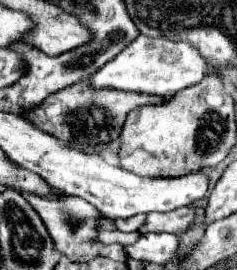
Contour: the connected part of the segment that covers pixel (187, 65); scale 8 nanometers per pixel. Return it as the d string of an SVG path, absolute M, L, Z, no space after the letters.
M139 35L113 61L101 67L87 81L93 87L115 87L123 91L139 91L149 95L175 95L181 89L201 83L201 79L209 73L217 73L217 67L207 63L193 45L183 41L169 41L163 37Z

